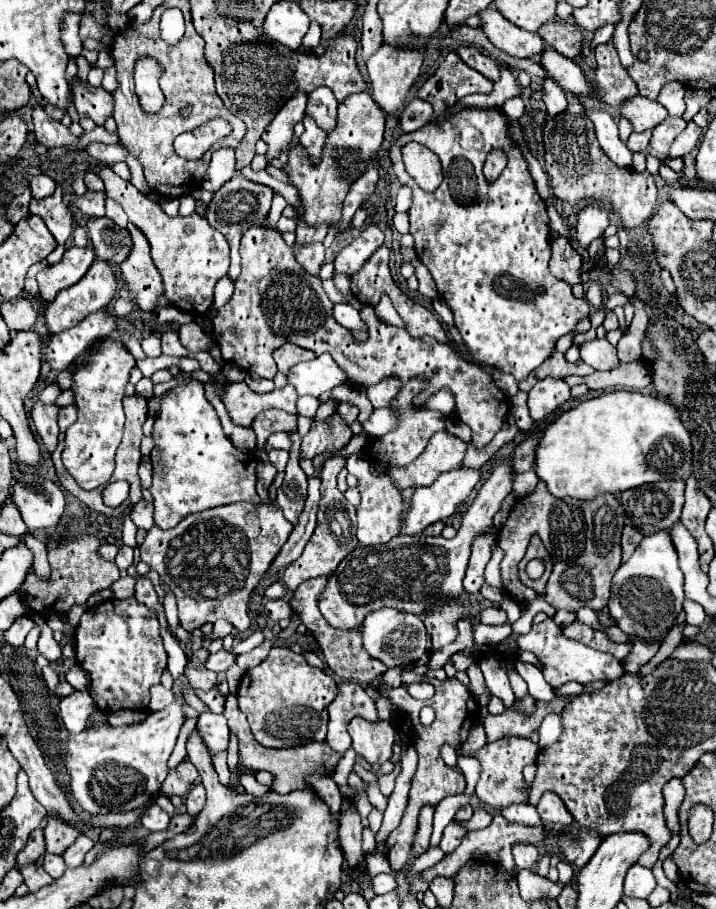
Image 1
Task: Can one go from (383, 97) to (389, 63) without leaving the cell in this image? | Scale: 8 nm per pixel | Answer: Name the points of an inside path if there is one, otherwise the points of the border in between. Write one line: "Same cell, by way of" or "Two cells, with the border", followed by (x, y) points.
Same cell, by way of (392, 80)

